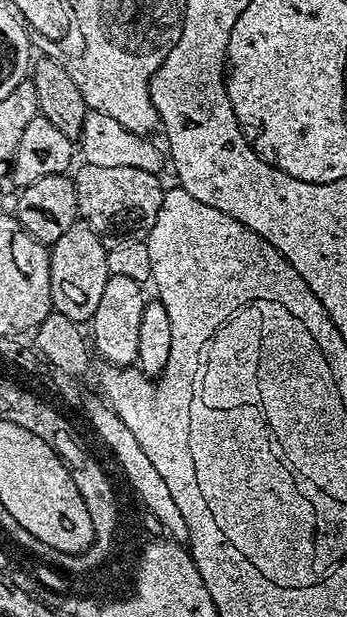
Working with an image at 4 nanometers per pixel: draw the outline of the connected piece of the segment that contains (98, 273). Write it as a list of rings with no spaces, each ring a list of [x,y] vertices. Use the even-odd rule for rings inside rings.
[[[75,222],[49,249],[50,254],[50,303],[53,311],[60,316],[67,316],[75,322],[89,322],[96,314],[96,305],[104,294],[104,286],[111,276],[108,270],[108,258],[106,257],[107,245],[102,244],[103,237],[95,232],[85,222]]]

